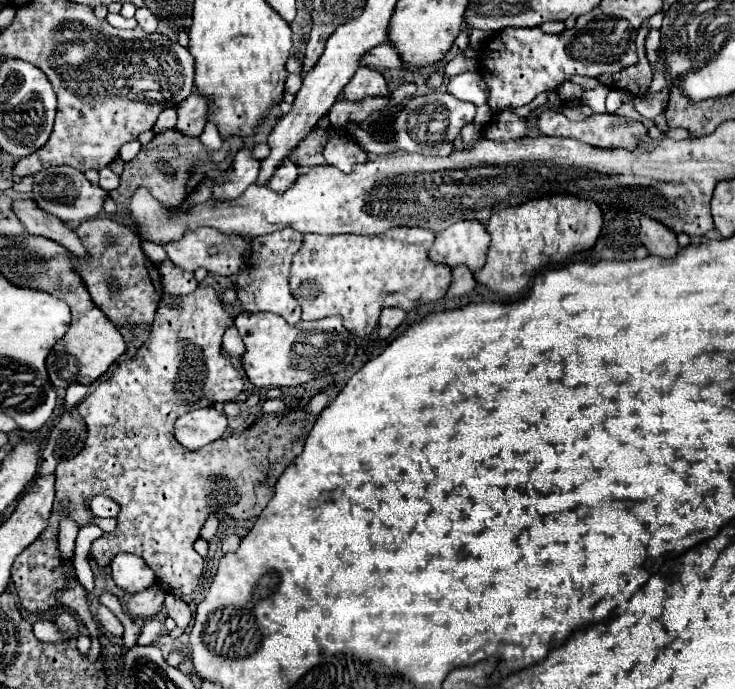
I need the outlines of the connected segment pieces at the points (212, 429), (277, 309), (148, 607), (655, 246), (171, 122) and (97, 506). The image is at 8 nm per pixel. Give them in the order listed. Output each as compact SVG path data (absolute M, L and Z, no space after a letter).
M214 407L198 409L176 421L176 439L190 451L196 451L224 435L228 419Z
M292 227L252 239L252 257L246 269L236 279L236 293L246 311L250 313L270 311L270 313L282 315L288 325L296 325L302 319L300 317L302 309L288 289L292 257L296 255L296 251L300 251L302 243L304 243L304 235Z
M156 583L152 587L148 587L146 591L132 595L126 601L126 607L128 607L128 611L132 615L142 617L142 619L150 619L150 617L154 617L154 615L158 615L162 611L164 597L166 597L164 589L160 589L160 585Z
M642 217L640 225L640 239L652 255L674 257L678 253L680 247L672 229L664 229L664 225L660 225L660 221L652 221L652 217Z
M170 107L170 109L166 109L160 117L158 117L158 121L156 121L156 125L154 125L154 133L162 133L162 131L168 131L168 129L172 129L176 125L176 109L174 107Z
M104 495L94 497L94 499L90 501L90 509L92 509L92 513L94 513L96 517L116 517L118 511L120 511L120 507L118 507L112 499L108 499L108 497L104 497Z

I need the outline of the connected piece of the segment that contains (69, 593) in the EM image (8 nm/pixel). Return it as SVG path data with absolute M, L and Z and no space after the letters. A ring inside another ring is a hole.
M68 581L68 587L66 587L58 597L60 597L60 603L66 605L66 607L70 607L70 609L82 619L82 623L88 627L92 643L86 656L89 661L94 663L94 661L99 658L101 651L98 639L100 629L98 623L94 621L90 609L88 609L88 599L86 599L86 591L84 591L84 587L82 587L78 581Z

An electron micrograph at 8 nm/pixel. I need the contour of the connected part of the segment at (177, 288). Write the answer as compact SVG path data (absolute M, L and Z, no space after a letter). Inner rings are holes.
M164 259L160 263L160 277L162 277L162 287L170 295L188 295L198 287L198 281L190 271L184 271L176 265L172 265L170 259Z

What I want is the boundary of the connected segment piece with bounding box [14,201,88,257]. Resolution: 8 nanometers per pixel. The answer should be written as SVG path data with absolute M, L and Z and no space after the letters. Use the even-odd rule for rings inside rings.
M16 201L14 213L22 221L22 225L26 227L28 233L42 235L46 239L60 243L74 257L88 257L88 253L84 253L84 245L82 245L80 237L76 237L76 233L66 223L62 223L58 217L52 217L50 213L44 213L32 201Z

